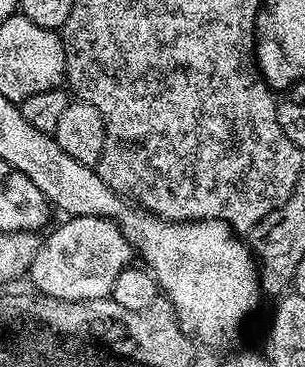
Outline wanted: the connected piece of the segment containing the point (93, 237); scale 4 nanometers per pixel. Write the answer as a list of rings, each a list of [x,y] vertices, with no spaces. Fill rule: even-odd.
[[[97,216],[68,217],[39,244],[29,279],[38,293],[61,300],[93,300],[111,293],[117,276],[133,262],[133,249],[117,223]]]

